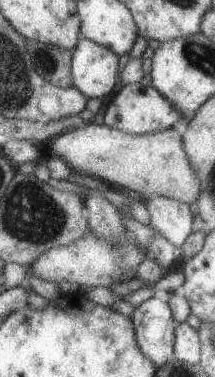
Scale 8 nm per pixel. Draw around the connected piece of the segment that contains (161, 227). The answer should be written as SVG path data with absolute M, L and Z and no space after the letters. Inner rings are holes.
M153 195L146 198L144 207L148 211L149 226L159 231L177 250L191 233L192 215L188 204Z

